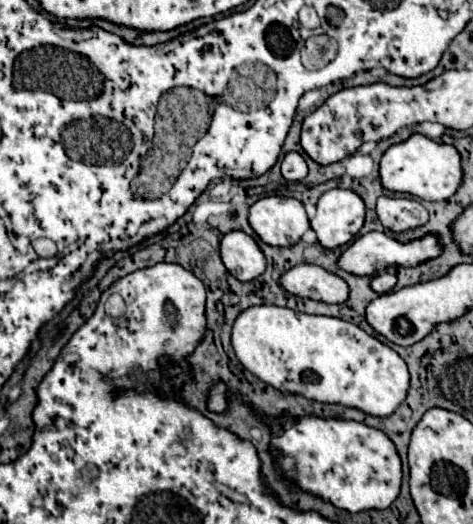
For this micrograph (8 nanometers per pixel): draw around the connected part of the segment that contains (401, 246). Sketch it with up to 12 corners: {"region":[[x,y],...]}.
{"region":[[384,233],[358,237],[340,257],[350,275],[412,267],[438,257],[436,235],[400,243]]}

